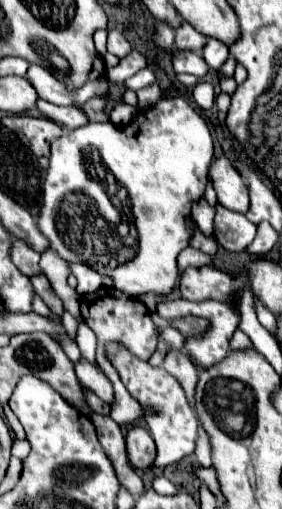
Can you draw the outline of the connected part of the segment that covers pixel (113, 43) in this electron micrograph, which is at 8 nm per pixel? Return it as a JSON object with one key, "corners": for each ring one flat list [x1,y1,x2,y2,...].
{"corners":[[110,30,108,32,108,52,122,58,132,50,132,46,128,44,128,40,118,32,118,30]]}

